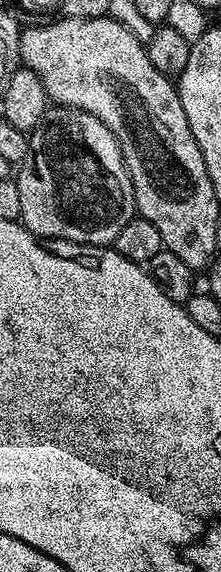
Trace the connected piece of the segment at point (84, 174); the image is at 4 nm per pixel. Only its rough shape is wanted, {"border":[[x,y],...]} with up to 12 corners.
{"border":[[51,107],[17,169],[33,236],[113,245],[136,215],[112,130]]}

